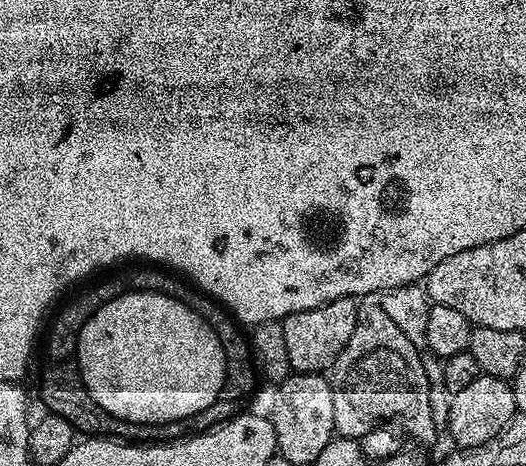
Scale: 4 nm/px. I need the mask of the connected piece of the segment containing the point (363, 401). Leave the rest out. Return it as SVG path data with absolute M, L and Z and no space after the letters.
M419 284L405 285L402 291L383 289L377 293L365 293L359 298L358 304L358 319L362 324L354 327L354 337L350 339L350 343L346 343L330 370L336 433L341 437L364 439L367 433L374 432L379 425L397 417L401 427L414 440L421 441L424 445L430 444L436 437L436 428L439 425L441 428L448 420L450 395L444 386L444 366L431 353L426 343L426 321L430 308L427 292Z

